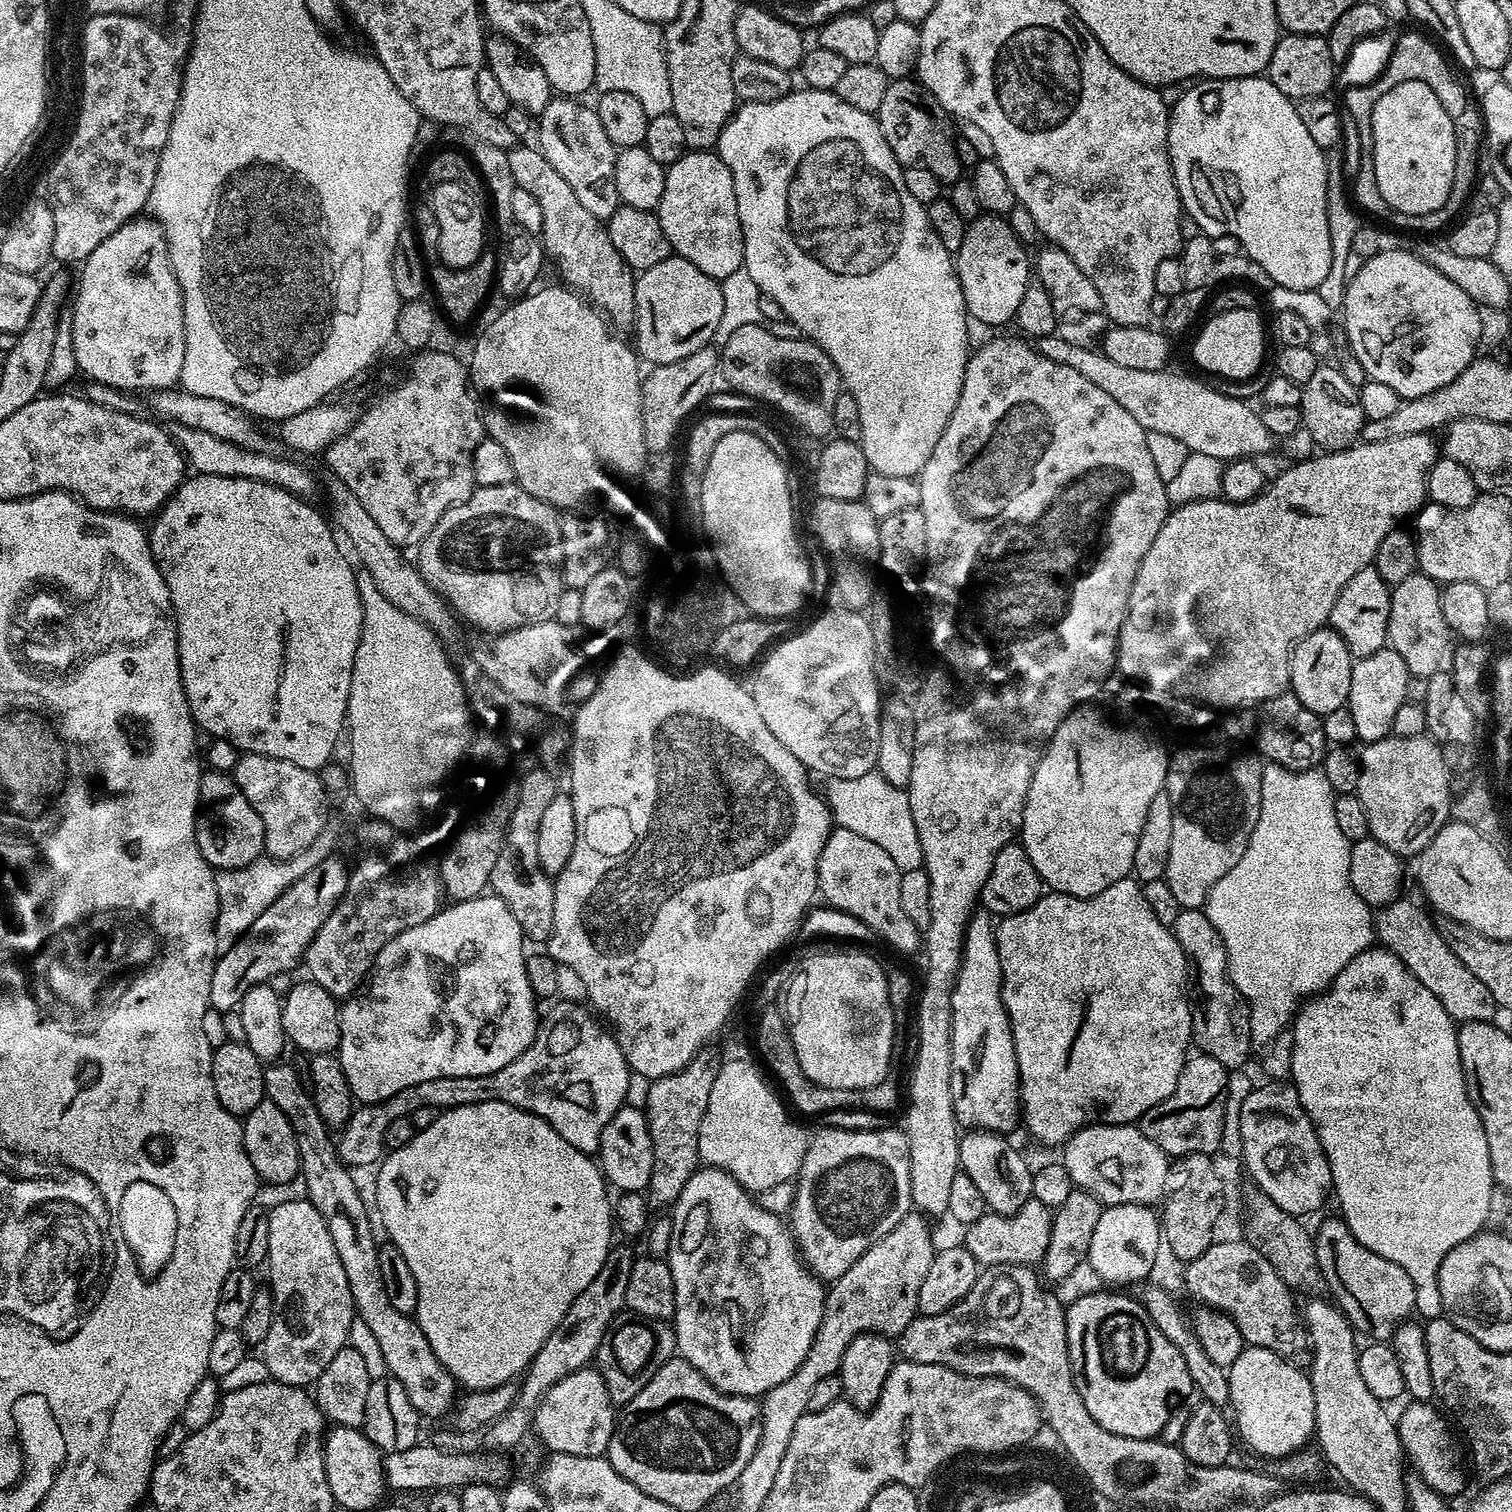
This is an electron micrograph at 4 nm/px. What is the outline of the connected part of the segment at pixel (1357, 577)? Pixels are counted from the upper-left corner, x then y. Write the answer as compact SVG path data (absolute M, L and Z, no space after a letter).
M1373 566L1358 570L1358 574L1354 574L1354 578L1342 586L1342 594L1338 594L1334 610L1330 610L1328 624L1340 635L1342 642L1346 642L1353 658L1369 656L1374 654L1374 650L1382 650L1388 644L1391 601L1392 588Z

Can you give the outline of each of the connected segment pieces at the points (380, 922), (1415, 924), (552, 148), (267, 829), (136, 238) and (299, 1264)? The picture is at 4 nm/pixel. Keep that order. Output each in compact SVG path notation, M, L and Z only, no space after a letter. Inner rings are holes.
M378 819L371 823L369 828L361 827L355 833L356 836L361 831L356 836L361 856L356 865L351 865L344 897L330 918L322 922L322 930L314 934L302 961L312 981L337 998L351 996L364 983L378 950L390 938L410 926L418 926L418 922L426 922L440 911L445 899L439 867L420 853L419 846L391 824Z
M1401 898L1375 913L1379 947L1394 953L1402 966L1406 966L1406 970L1410 970L1410 974L1414 974L1414 978L1418 978L1418 982L1422 982L1422 986L1426 986L1426 990L1430 990L1430 994L1442 1002L1452 1020L1460 1024L1495 1021L1498 1005L1494 1002L1494 994L1490 994L1484 983L1478 982L1478 978L1470 974L1470 969L1450 951L1450 946L1442 942L1435 919L1431 915L1428 917L1429 909L1420 904Z
M554 98L546 110L538 113L538 147L546 162L558 170L558 175L574 190L578 202L582 202L589 214L594 214L606 222L618 210L621 204L618 198L618 185L614 183L614 162L617 149L606 138L602 122L598 122L595 107L588 108L576 98Z
M246 752L241 755L240 761L232 769L230 775L242 790L242 794L246 794L246 802L250 802L250 806L254 806L254 810L258 810L258 818L262 818L264 850L269 857L284 860L298 854L300 850L307 848L314 842L319 831L329 819L330 796L325 792L319 775L298 766L294 762Z
M137 218L129 220L121 226L98 250L94 250L82 262L80 272L80 289L76 292L76 302L70 306L73 322L74 353L77 366L81 373L88 375L89 381L105 384L111 388L121 390L136 390L132 388L144 388L143 390L155 390L157 388L175 388L179 385L182 374L182 362L186 358L186 326L184 325L184 299L178 278L172 269L172 263L168 257L168 243L164 237L164 231L159 222L151 218Z
M306 1198L284 1200L267 1209L270 1222L267 1287L276 1303L270 1334L262 1345L262 1357L271 1379L279 1384L315 1385L316 1379L338 1350L348 1344L352 1321L357 1319L350 1282L330 1239L328 1220Z

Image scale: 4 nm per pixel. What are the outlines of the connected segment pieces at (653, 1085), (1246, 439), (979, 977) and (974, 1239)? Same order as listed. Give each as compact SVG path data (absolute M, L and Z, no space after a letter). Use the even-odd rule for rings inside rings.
M708 1050L698 1053L680 1072L663 1076L647 1085L646 1115L650 1142L654 1146L654 1170L650 1170L646 1195L653 1205L675 1204L686 1182L701 1167L698 1126L702 1126L702 1114L706 1114L706 1102L710 1102L710 1090L714 1086L718 1067L718 1060L710 1053Z
M1055 334L1039 337L1038 350L1062 366L1078 370L1082 378L1106 390L1106 394L1110 394L1118 406L1123 406L1145 432L1171 434L1186 445L1189 452L1210 454L1210 458L1227 462L1241 458L1264 458L1260 456L1266 455L1274 444L1274 438L1270 430L1266 430L1257 409L1252 409L1246 401L1236 396L1227 396L1216 388L1207 388L1192 376L1183 376L1173 370L1130 370L1119 362L1110 362L1102 350L1092 346L1074 346L1066 342L1066 338Z
M980 910L973 915L968 922L968 928L964 932L964 953L960 959L960 969L956 975L956 985L952 988L952 1098L956 1102L956 1122L968 1130L983 1130L986 1132L999 1132L1001 1134L1011 1133L1011 1128L1018 1124L1022 1116L1022 1105L1020 1102L1020 1075L1018 1074L1018 1058L1014 1054L1014 1038L1010 1030L1010 1018L1004 1005L1004 999L1000 997L1002 986L1002 966L996 949L996 933L994 931L994 920L989 913Z
M1030 1199L1022 1210L1012 1216L1000 1216L989 1211L978 1222L967 1225L968 1232L962 1240L963 1247L974 1254L977 1264L991 1266L994 1264L1027 1264L1036 1266L1041 1263L1046 1254L1046 1246L1050 1246L1053 1209L1042 1206L1042 1202Z

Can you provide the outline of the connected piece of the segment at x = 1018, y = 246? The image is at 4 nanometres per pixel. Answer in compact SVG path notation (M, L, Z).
M981 215L968 224L962 246L954 254L956 273L962 286L969 317L980 324L1009 324L1016 319L1022 294L1030 283L1030 252L1010 230L1007 219Z

